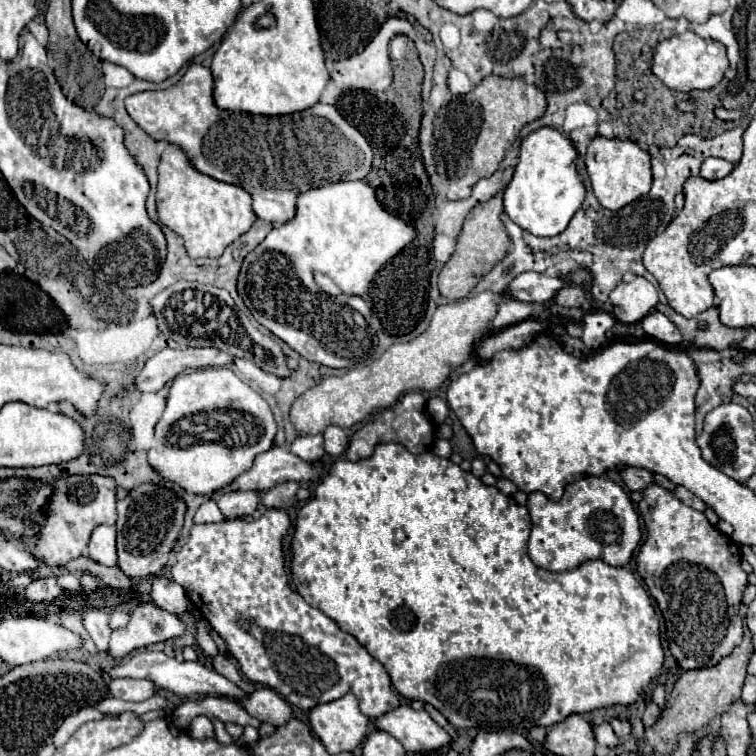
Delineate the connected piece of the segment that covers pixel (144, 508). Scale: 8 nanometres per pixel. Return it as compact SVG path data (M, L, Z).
M145 482L133 488L123 500L117 502L117 554L119 568L129 578L147 578L159 574L173 552L173 546L183 528L183 518L187 512L187 504L165 486L155 482Z

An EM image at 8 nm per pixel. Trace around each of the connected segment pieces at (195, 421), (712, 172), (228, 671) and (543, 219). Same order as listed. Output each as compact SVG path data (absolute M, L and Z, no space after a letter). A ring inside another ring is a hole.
M199 368L191 374L179 374L173 380L167 396L167 408L155 426L157 446L149 450L149 464L163 478L177 482L183 490L209 496L231 484L239 474L247 472L257 454L271 450L275 434L277 422L259 392L255 392L229 368Z
M709 158L701 166L701 176L705 180L719 180L719 178L725 178L727 174L731 174L731 170L733 170L731 162L721 160L721 158Z
M217 654L217 656L215 656L215 660L213 660L213 668L215 668L219 674L223 674L225 678L229 678L231 682L239 684L245 692L250 693L255 691L256 687L249 684L249 682L237 672L237 668L233 666L233 662L231 662L225 654Z
M547 126L531 132L521 142L519 164L505 190L503 206L507 216L533 236L561 234L585 198L585 186L575 170L575 158L577 152L567 134Z

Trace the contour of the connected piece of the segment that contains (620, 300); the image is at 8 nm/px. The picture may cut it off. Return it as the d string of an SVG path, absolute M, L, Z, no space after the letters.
M637 276L633 282L619 284L611 292L611 304L613 304L613 316L617 320L625 324L639 322L655 308L657 288L643 276Z

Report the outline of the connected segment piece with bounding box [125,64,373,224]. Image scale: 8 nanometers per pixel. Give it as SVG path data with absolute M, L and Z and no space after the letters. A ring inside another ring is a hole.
M189 64L187 72L183 78L165 88L165 90L153 90L153 92L137 92L125 98L125 108L129 116L155 140L165 140L169 144L179 146L187 158L189 164L199 170L201 174L207 174L219 182L235 184L247 190L253 198L253 212L257 218L271 222L271 224L285 224L295 216L295 200L301 192L327 186L333 182L341 180L363 180L369 170L371 170L371 160L373 152L363 134L347 124L343 116L337 112L335 106L325 106L325 104L315 104L301 114L287 114L287 116L277 116L269 120L269 132L267 140L261 130L253 126L253 116L247 112L229 112L229 110L219 110L213 102L213 76L211 70L201 66L201 64ZM275 162L283 170L283 182L277 182L277 172L275 172Z

